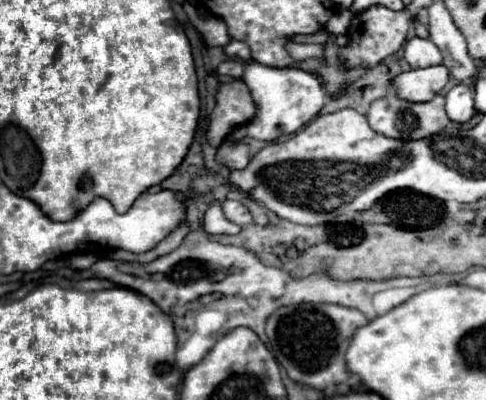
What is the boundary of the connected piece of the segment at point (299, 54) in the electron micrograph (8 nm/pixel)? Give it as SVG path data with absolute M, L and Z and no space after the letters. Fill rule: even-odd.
M293 41L287 43L287 51L297 63L307 61L311 57L319 57L323 53L323 49L325 49L325 45L321 45L321 43L313 43L313 45L303 45L303 43L293 43Z

